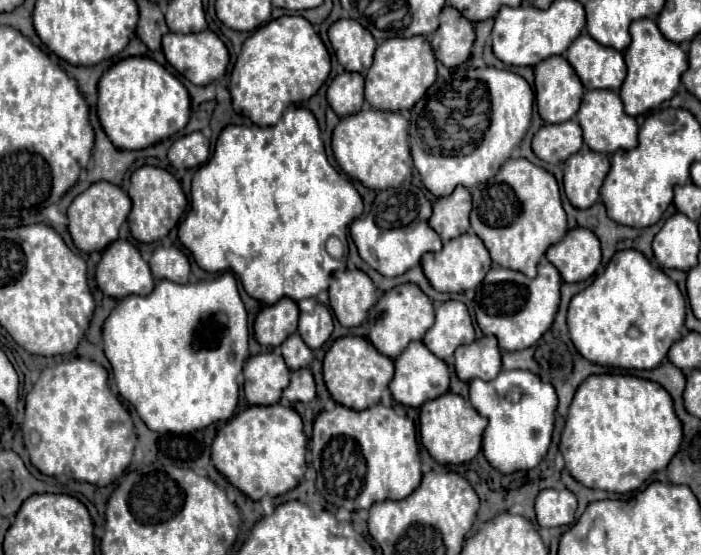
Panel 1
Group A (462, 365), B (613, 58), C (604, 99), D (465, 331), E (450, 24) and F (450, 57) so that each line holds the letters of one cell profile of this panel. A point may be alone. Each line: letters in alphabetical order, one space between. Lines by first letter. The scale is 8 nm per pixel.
A
B
C
D
E F

